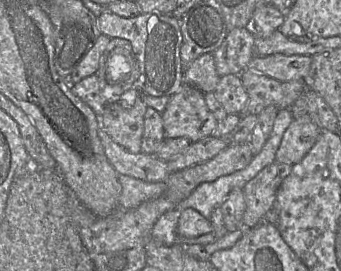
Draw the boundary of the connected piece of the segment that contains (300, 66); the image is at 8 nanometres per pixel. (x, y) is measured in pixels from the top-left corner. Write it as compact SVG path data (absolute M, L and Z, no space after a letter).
M306 55L254 56L246 69L281 82L303 81L309 71L311 61L312 56Z

